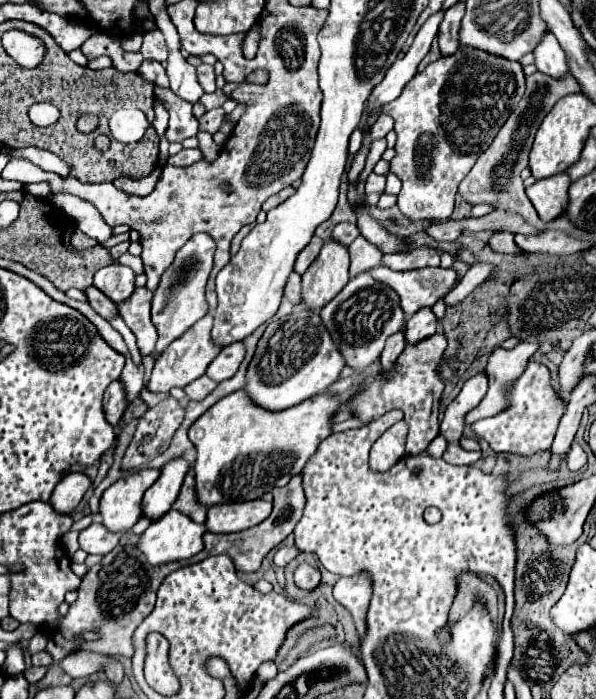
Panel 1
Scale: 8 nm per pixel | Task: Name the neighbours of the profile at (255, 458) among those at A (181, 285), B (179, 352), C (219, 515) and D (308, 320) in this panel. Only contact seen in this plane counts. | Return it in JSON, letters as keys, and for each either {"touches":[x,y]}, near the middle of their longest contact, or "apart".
{"A":"apart","B":"apart","C":{"touches":[234,502]},"D":{"touches":[281,410]}}

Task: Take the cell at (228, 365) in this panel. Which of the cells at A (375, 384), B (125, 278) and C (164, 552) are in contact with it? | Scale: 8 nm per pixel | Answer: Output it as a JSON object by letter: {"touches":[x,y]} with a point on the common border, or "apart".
{"A":"apart","B":"apart","C":"apart"}

